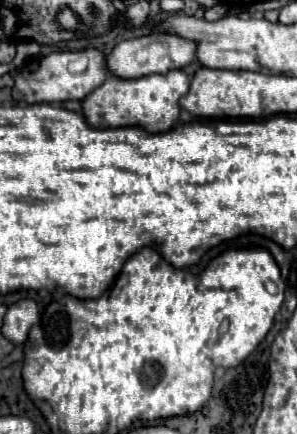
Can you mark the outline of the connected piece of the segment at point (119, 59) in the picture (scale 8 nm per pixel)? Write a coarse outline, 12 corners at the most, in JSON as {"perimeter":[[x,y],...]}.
{"perimeter":[[163,32],[119,42],[105,68],[141,78],[185,68],[195,42]]}

